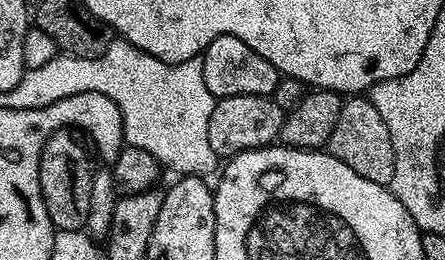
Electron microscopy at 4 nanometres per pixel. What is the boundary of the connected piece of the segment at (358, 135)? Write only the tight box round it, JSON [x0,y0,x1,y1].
[325,98,393,187]

